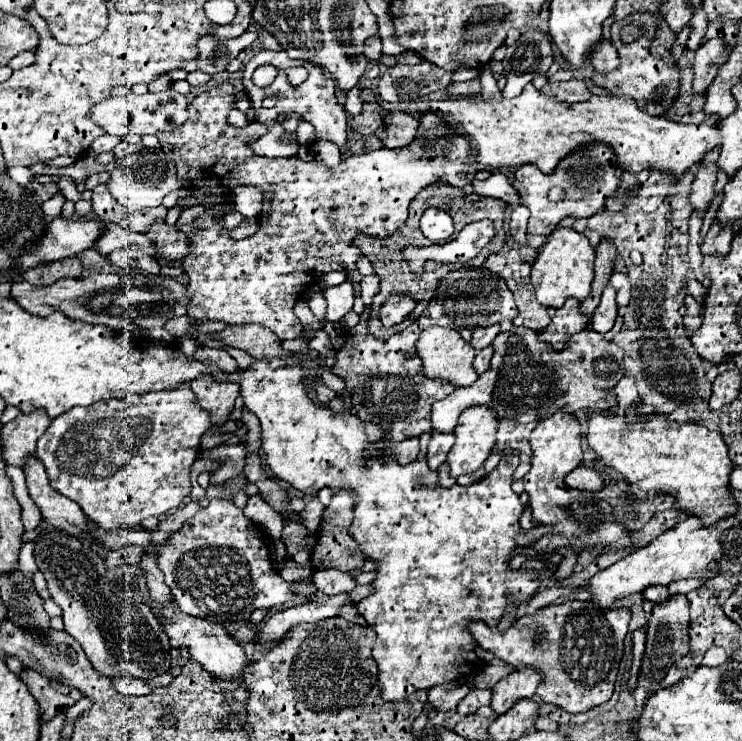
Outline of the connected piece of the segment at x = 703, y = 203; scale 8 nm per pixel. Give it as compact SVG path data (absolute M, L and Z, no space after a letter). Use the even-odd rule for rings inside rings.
M719 151L707 153L707 161L703 165L697 165L697 177L693 181L693 191L691 191L691 203L697 213L703 213L705 207L713 201L713 185L715 185L715 159L719 157Z

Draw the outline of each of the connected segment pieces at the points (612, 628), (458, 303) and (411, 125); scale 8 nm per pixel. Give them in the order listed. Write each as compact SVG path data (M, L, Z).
M565 601L559 605L543 607L533 617L517 619L505 633L497 633L481 621L471 623L469 631L473 633L481 649L491 651L495 657L513 665L515 669L531 667L543 673L543 681L537 687L537 695L541 701L553 703L569 713L583 713L611 699L619 663L623 657L623 647L625 647L623 643L625 643L629 621L631 621L629 609L603 609L593 601Z
M461 267L457 271L451 271L443 281L441 281L441 291L435 293L435 297L429 303L429 309L423 311L421 317L429 317L431 319L431 327L439 325L439 317L443 317L443 305L447 305L447 327L459 325L459 321L463 321L463 329L477 329L477 327L489 327L495 323L503 323L503 321L511 321L517 315L517 307L515 307L515 297L513 293L507 289L505 281L479 267L479 269L471 269L471 267Z
M393 109L393 111L385 113L383 125L385 125L384 146L389 149L401 149L413 141L419 121L413 119L411 113Z

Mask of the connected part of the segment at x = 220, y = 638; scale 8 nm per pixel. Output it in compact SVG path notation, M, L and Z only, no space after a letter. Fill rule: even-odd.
M171 601L169 605L157 609L157 615L163 619L163 627L165 633L169 635L171 647L173 649L181 649L187 647L193 661L197 661L205 671L209 671L215 677L221 679L233 679L237 681L237 677L243 675L243 669L247 667L247 659L245 659L245 651L243 647L227 633L227 629L219 623L211 623L211 621L203 621L199 617L187 615L179 609L179 605L175 601Z

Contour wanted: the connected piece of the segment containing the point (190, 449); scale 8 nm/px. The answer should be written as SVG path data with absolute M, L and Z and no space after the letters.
M181 385L179 389L173 391L155 391L155 393L145 393L141 397L125 397L125 399L111 399L111 401L99 401L99 405L91 405L91 407L79 407L79 409L71 409L71 413L65 413L63 417L57 417L51 421L47 433L39 439L37 443L37 459L45 465L47 477L49 477L49 485L69 497L71 501L75 501L85 515L97 523L101 529L105 531L123 531L123 529L133 529L137 527L143 519L147 517L159 517L165 515L171 509L177 509L183 499L191 493L191 481L189 481L189 473L191 473L191 465L197 459L201 447L201 435L209 429L211 425L207 425L207 413L203 413L201 409L195 409L195 397L191 393L189 385Z

